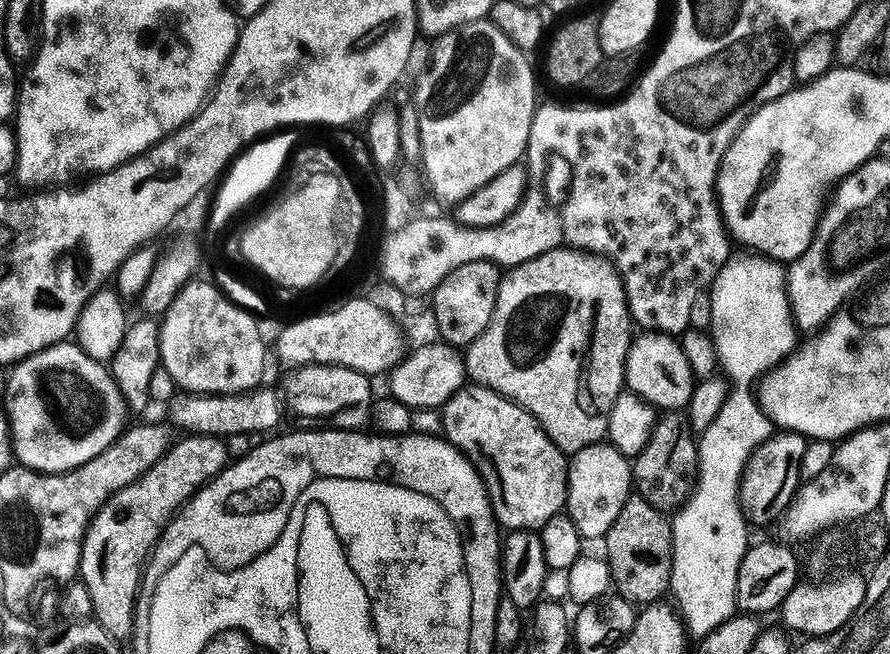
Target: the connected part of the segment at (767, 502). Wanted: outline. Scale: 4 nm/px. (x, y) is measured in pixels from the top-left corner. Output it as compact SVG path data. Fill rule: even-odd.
M776 434L752 456L752 461L744 471L744 480L740 484L740 505L745 517L753 525L772 524L779 516L781 519L785 510L791 508L802 484L801 468L808 445L809 441L805 437Z

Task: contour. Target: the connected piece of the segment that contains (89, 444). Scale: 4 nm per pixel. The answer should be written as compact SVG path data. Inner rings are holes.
M76 342L54 344L45 352L19 361L8 376L6 399L9 400L6 415L12 426L15 459L33 472L47 474L72 472L98 458L98 454L105 452L125 431L124 418L130 414L111 371L101 361L86 355Z

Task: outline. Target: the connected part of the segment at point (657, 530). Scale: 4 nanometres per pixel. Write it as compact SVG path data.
M632 494L613 528L607 534L602 546L606 553L606 559L612 571L612 580L615 589L623 599L633 606L647 606L661 603L669 595L672 587L672 567L674 566L674 534L672 533L671 519L665 513L660 512L650 502L643 500L639 494Z

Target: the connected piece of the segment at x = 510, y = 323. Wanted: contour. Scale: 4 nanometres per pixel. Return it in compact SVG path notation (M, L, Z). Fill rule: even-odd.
M575 250L547 252L522 266L511 269L510 276L512 276L510 281L508 278L500 281L498 298L494 306L494 318L490 318L490 326L486 326L482 335L475 342L469 344L466 349L466 372L471 383L490 388L500 396L505 396L506 399L519 404L542 425L544 433L566 454L575 454L586 450L587 447L601 443L608 434L608 415L614 410L614 402L626 388L624 367L628 361L628 352L632 348L634 339L634 321L631 312L628 311L628 299L624 294L624 284L621 283L615 269ZM512 297L520 298L522 305L512 306Z

